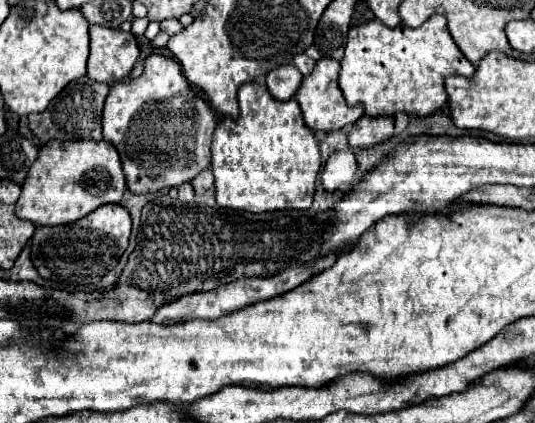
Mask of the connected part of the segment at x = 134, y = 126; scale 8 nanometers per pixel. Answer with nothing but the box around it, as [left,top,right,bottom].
[103,53,215,195]

